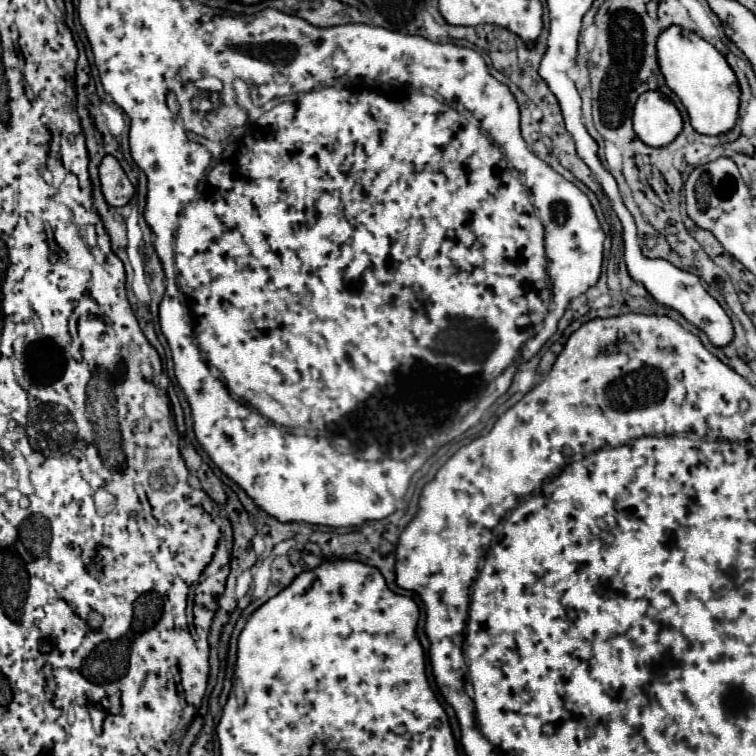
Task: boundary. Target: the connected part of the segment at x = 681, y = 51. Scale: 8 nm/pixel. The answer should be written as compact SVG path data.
M670 26L658 38L658 64L668 88L682 100L696 132L718 136L734 128L740 108L738 80L726 58L712 44L694 32L680 26Z

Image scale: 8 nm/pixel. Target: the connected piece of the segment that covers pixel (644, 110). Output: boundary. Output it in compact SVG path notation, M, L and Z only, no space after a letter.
M644 92L634 106L634 132L652 146L662 148L682 132L682 116L678 108L658 92Z

